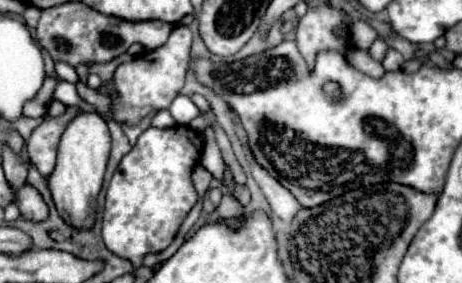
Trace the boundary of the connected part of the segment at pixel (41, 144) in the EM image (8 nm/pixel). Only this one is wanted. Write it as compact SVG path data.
M68 108L68 112L64 116L52 118L46 116L46 120L32 132L26 150L28 150L28 158L30 162L40 170L42 176L50 176L56 164L56 146L58 140L66 128L66 124L78 114L78 108Z

